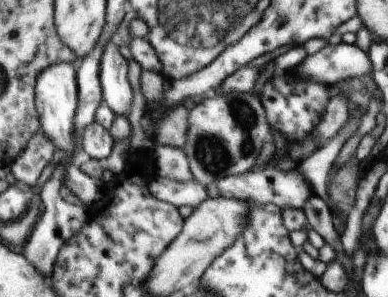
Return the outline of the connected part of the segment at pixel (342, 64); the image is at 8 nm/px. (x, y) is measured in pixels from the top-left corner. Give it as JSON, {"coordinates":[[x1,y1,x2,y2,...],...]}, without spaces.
{"coordinates":[[355,44,325,45,318,52,306,56,300,65,288,72,299,75,300,80,322,82,332,87,346,78,368,76,372,73,367,52,360,51]]}

